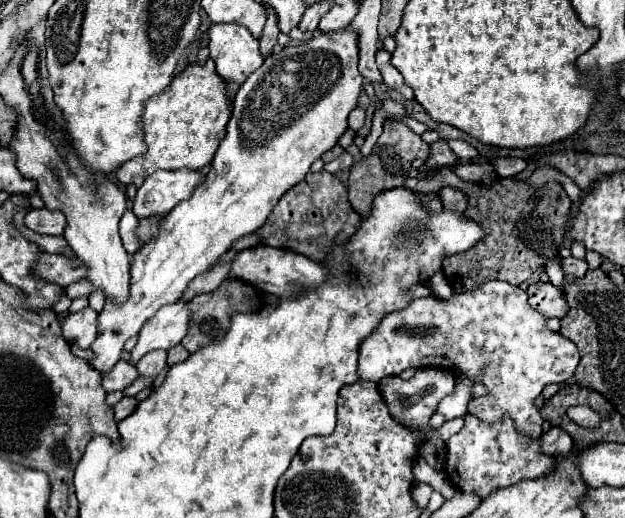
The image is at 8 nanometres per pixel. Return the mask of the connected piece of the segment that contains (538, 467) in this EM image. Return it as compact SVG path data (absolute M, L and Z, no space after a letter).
M466 414L464 428L446 442L444 472L456 488L460 488L462 492L476 494L484 500L498 488L506 488L526 478L544 478L554 472L556 458L540 450L540 440L542 436L530 438L528 434L516 430L514 420L508 416L488 424L472 414Z

